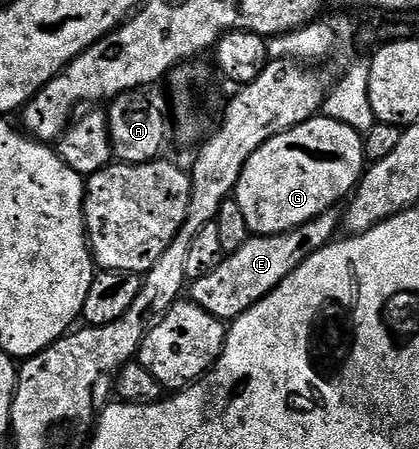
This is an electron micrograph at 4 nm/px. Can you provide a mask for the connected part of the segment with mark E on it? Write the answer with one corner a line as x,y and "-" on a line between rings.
332,209
285,233
252,235
245,241
245,245
241,245
241,249
230,252
223,258
221,265
217,265
217,269
213,269
209,277
194,280
189,287
189,298
191,302
201,305
201,309
213,313
213,317
224,321
235,319
257,305
257,301
265,298
270,291
275,291
277,285
281,285
281,281
289,277
289,273
298,269
313,253
327,247
340,231
340,212

